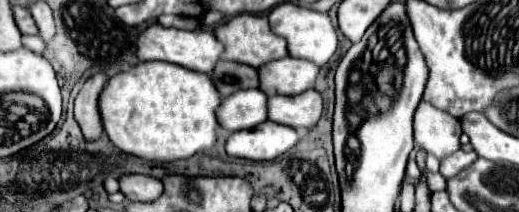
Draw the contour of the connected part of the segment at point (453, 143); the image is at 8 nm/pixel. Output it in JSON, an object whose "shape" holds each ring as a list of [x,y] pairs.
{"shape":[[[427,102],[419,104],[419,110],[415,112],[413,130],[415,130],[417,146],[439,160],[461,150],[459,120],[451,118],[451,114],[443,114],[441,110],[435,110]]]}

